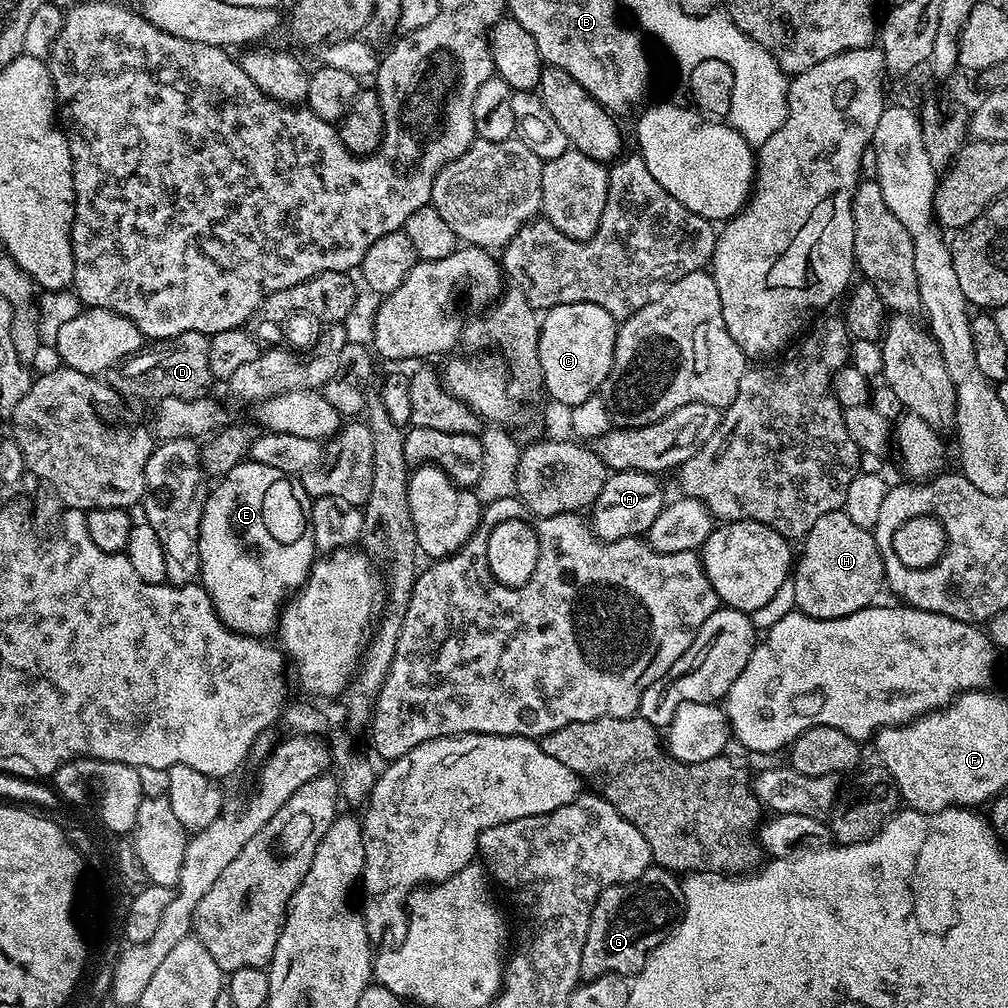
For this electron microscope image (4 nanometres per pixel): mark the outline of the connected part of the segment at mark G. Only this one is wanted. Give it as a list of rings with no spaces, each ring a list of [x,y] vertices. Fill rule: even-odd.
[[[653,866],[647,868],[640,875],[640,879],[630,882],[629,884],[611,884],[606,890],[602,890],[602,894],[598,898],[598,902],[594,906],[594,910],[590,914],[590,930],[586,930],[586,946],[582,946],[582,966],[580,967],[580,975],[584,980],[593,980],[599,976],[622,976],[625,978],[635,977],[637,972],[642,970],[642,966],[648,961],[648,955],[654,951],[661,942],[663,942],[669,934],[669,931],[676,927],[680,922],[681,916],[684,914],[684,885],[673,873],[667,868]]]

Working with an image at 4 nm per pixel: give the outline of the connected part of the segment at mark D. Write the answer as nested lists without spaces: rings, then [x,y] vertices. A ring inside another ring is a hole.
[[[187,332],[159,341],[150,348],[129,356],[115,369],[116,377],[112,384],[120,391],[122,399],[155,406],[166,398],[198,400],[209,395],[208,387],[214,384],[210,374],[209,336],[201,332]]]

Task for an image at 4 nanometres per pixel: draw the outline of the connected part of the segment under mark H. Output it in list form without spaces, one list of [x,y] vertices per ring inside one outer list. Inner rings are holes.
[[[842,510],[822,514],[804,537],[790,583],[794,586],[796,608],[810,618],[833,620],[873,607],[880,587],[885,587],[884,563],[875,535],[857,526]]]

